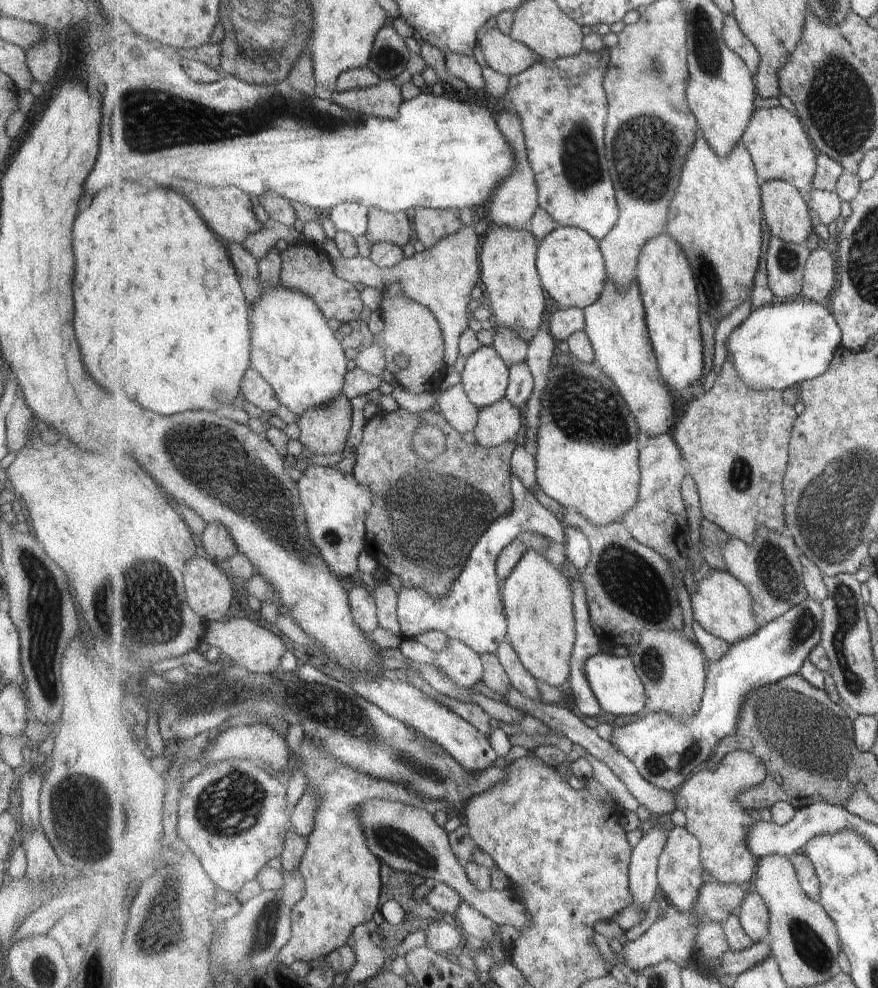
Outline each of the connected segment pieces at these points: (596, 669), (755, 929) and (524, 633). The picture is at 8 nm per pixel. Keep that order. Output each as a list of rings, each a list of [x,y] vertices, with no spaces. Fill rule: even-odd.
[[[602,651],[594,655],[585,664],[585,676],[593,688],[593,693],[599,701],[604,712],[615,716],[629,715],[638,717],[645,715],[645,704],[647,704],[647,692],[643,680],[639,677],[638,669],[635,667],[631,656],[615,656]]]
[[[751,892],[743,900],[738,916],[743,929],[754,943],[769,937],[769,910],[765,900],[757,892]]]
[[[531,548],[505,580],[502,600],[508,621],[507,642],[523,666],[539,682],[551,687],[567,686],[577,639],[570,577],[563,576],[545,556]]]

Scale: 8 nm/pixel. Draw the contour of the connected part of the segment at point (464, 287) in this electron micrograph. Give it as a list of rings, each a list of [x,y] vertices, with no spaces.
[[[463,226],[455,234],[450,234],[436,242],[433,248],[425,248],[415,256],[404,258],[394,267],[381,268],[369,256],[360,255],[353,258],[341,256],[333,259],[332,264],[335,265],[335,272],[341,278],[353,285],[363,284],[365,287],[384,292],[391,284],[399,284],[405,296],[429,308],[442,326],[447,348],[445,360],[447,365],[451,366],[460,359],[460,339],[470,325],[469,302],[473,300],[471,292],[477,286],[479,278],[482,278],[480,263],[482,238],[480,227]]]

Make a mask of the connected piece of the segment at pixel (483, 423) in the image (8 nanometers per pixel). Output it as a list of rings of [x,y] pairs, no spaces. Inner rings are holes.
[[[503,399],[480,410],[473,434],[481,446],[495,448],[510,441],[520,441],[524,428],[523,413],[509,400]]]

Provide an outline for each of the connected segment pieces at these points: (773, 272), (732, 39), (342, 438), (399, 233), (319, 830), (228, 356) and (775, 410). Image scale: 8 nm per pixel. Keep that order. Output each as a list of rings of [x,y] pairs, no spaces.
[[[773,236],[770,238],[765,263],[769,287],[776,301],[804,298],[803,278],[811,253],[807,245],[788,243]]]
[[[726,15],[724,18],[723,38],[726,43],[746,62],[747,68],[753,77],[758,73],[760,65],[760,52],[747,35],[739,28],[734,15]]]
[[[341,395],[328,405],[312,408],[299,418],[299,440],[313,455],[343,452],[353,418],[352,401]]]
[[[370,207],[370,224],[365,235],[373,243],[393,243],[405,246],[411,242],[413,226],[405,212],[390,213],[386,210]]]
[[[305,742],[300,745],[300,762],[291,757],[285,770],[275,770],[265,762],[255,761],[267,774],[287,786],[293,770],[300,767],[307,785],[317,792],[315,827],[308,838],[307,853],[300,866],[305,882],[303,900],[293,906],[291,912],[292,936],[281,950],[277,960],[291,966],[299,960],[314,963],[324,959],[339,948],[344,948],[357,926],[372,923],[375,912],[380,911],[383,884],[381,879],[382,861],[367,844],[367,834],[361,822],[361,806],[371,800],[395,802],[420,807],[423,796],[419,796],[407,784],[395,784],[389,780],[373,778],[357,768],[347,766],[339,758],[317,753]]]
[[[125,182],[107,186],[99,190],[91,204],[77,214],[73,222],[73,256],[75,256],[75,276],[73,276],[73,304],[75,304],[75,314],[73,314],[73,328],[75,336],[79,342],[81,350],[81,360],[91,374],[91,378],[103,386],[109,392],[127,392],[131,400],[141,404],[147,410],[161,412],[163,416],[173,416],[173,414],[183,414],[189,410],[219,410],[223,406],[237,405],[242,398],[242,382],[246,378],[246,372],[251,370],[252,357],[252,328],[249,328],[249,304],[245,300],[245,292],[239,284],[238,270],[234,262],[227,254],[215,236],[215,231],[205,224],[205,220],[199,216],[199,211],[193,208],[185,196],[175,194],[171,188],[155,188],[155,190],[145,190],[143,184],[139,186],[137,182]]]
[[[727,360],[713,386],[703,394],[697,393],[696,400],[691,401],[687,408],[683,420],[679,420],[675,433],[671,435],[690,465],[689,478],[695,482],[704,517],[747,544],[753,544],[757,530],[762,525],[780,534],[788,534],[783,478],[789,466],[794,427],[800,416],[793,404],[785,402],[781,390],[751,388],[745,380],[741,380],[735,366]]]

